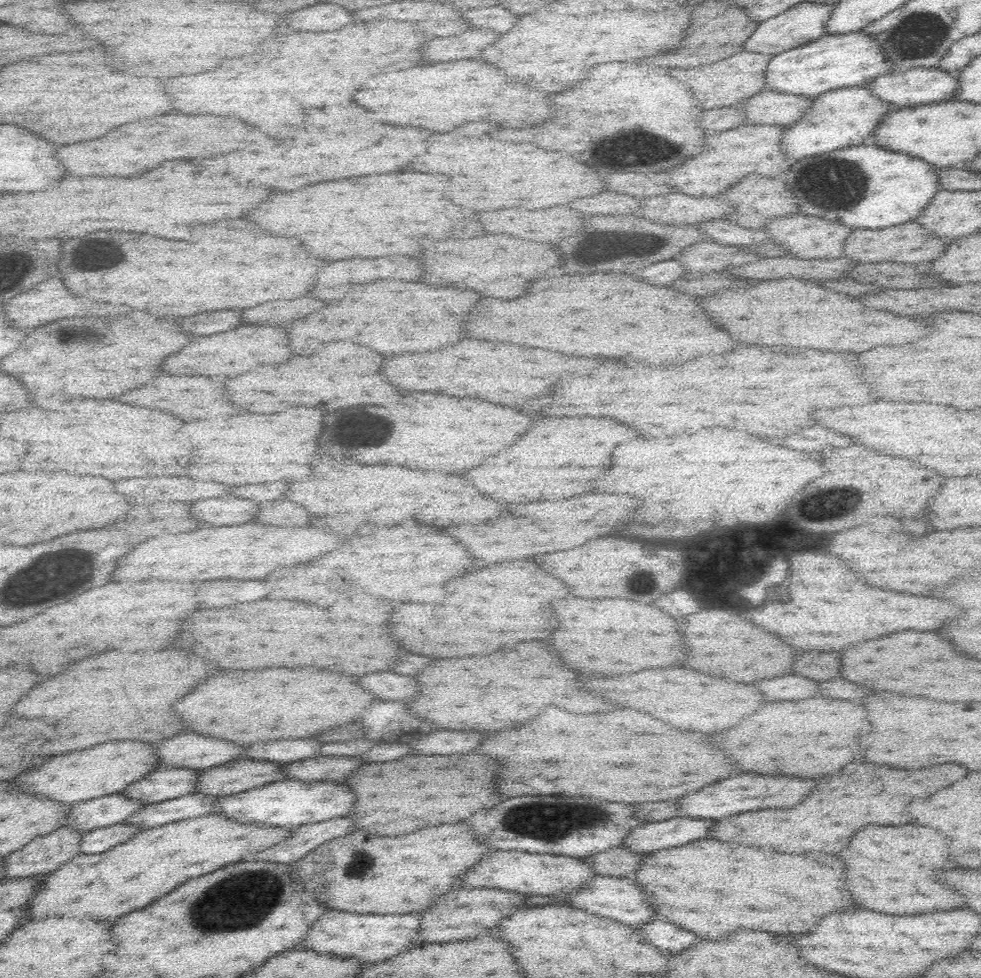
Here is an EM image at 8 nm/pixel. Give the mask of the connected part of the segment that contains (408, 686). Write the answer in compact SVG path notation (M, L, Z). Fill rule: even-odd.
M378 672L378 674L368 674L360 678L360 684L370 690L372 694L380 696L382 700L410 700L418 696L420 688L416 678L396 674L396 672Z

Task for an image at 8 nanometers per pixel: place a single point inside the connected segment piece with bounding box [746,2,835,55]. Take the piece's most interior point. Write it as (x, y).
(805, 23)

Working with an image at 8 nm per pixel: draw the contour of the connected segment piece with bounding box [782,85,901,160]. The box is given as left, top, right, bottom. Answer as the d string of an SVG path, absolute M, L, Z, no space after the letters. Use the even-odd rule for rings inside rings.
M862 85L826 92L814 97L806 116L784 134L782 148L794 160L802 160L816 154L828 154L834 150L858 146L864 144L866 138L869 139L874 134L874 130L878 128L882 118L886 118L886 114L898 112L900 109L896 103L878 99L868 87Z

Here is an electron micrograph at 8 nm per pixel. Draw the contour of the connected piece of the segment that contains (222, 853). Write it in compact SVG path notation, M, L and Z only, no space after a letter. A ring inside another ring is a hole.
M220 813L152 827L98 856L78 854L60 870L48 874L30 904L30 920L66 914L92 920L114 920L126 916L126 912L150 906L158 896L172 892L186 880L206 876L226 864L256 860L258 852L290 836L290 827L243 823Z

